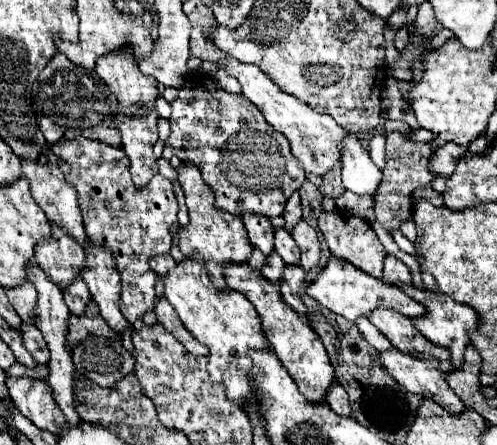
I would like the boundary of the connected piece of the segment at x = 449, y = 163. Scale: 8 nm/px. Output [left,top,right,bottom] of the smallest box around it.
[432,144,466,176]

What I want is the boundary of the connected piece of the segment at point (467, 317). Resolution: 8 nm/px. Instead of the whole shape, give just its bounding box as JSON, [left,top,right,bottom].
[402,284,480,368]

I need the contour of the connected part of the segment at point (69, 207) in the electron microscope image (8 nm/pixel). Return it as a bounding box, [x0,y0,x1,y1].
[22,160,88,248]

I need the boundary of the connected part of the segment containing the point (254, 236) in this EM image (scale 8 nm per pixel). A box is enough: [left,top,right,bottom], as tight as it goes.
[242,214,274,256]

